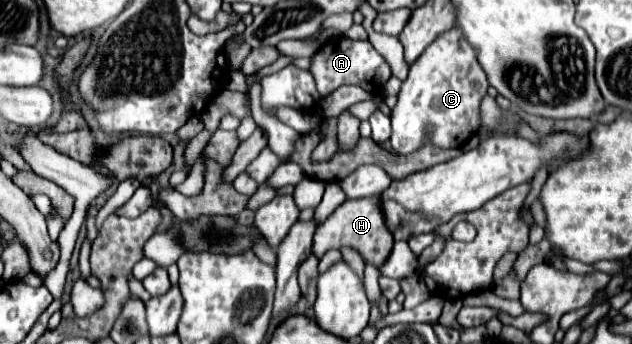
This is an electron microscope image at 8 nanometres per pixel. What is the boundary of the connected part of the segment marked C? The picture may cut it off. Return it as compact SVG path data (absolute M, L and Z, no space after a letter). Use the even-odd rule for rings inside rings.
M454 25L450 31L440 33L428 49L410 65L408 79L402 83L402 89L398 93L398 103L392 109L392 137L390 143L396 153L412 153L422 145L424 139L424 125L432 123L434 125L434 143L442 149L450 147L462 147L478 129L478 111L480 111L480 101L486 95L488 81L486 73L480 67L476 59L476 49L468 43L464 33Z

